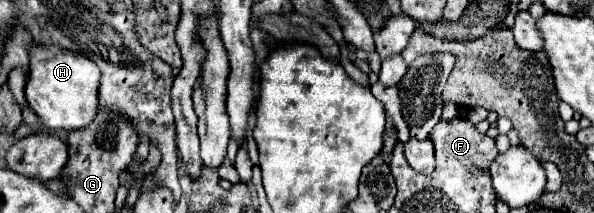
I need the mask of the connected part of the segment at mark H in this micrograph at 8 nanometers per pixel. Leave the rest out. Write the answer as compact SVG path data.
M33 46L29 50L29 82L25 86L25 96L29 108L39 116L45 128L51 130L81 130L87 128L99 110L99 84L101 70L93 60L73 50L63 50L57 46Z

